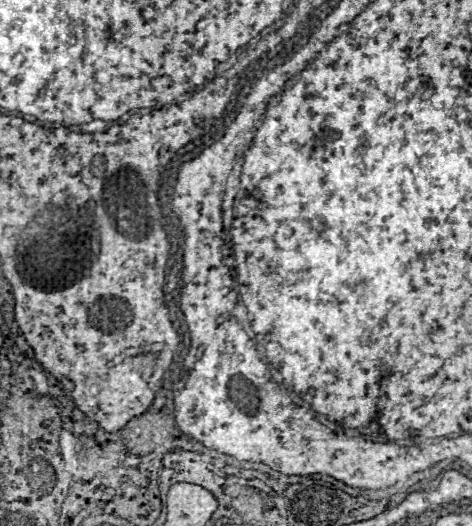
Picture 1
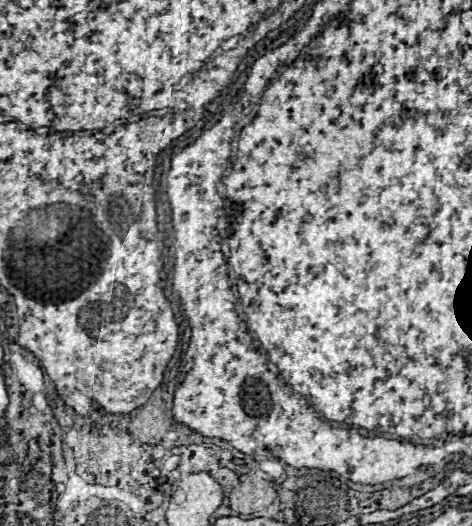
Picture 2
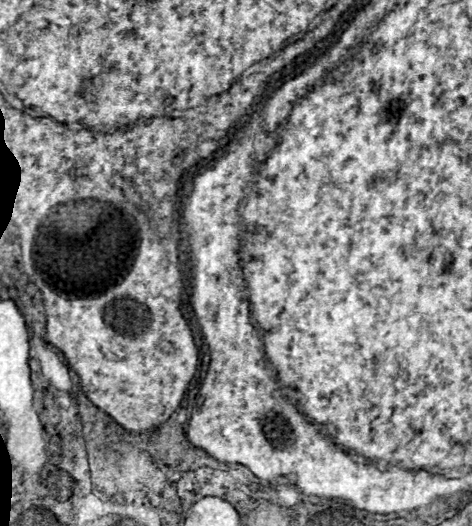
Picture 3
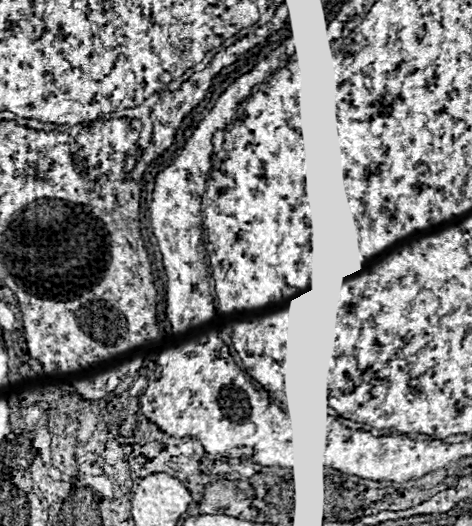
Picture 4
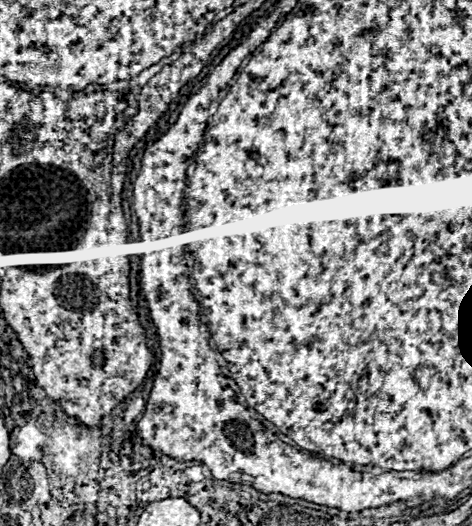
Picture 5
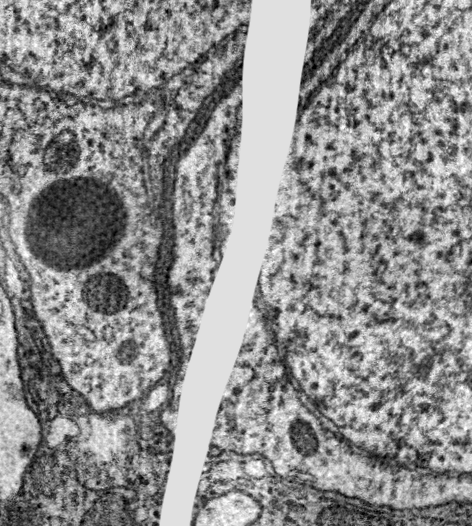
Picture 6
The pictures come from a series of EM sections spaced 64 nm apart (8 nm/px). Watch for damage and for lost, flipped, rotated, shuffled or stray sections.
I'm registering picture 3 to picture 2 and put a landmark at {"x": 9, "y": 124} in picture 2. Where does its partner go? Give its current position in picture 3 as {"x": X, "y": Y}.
{"x": 41, "y": 120}

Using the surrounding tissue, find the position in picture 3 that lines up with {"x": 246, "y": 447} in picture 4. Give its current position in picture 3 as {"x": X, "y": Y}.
{"x": 291, "y": 476}

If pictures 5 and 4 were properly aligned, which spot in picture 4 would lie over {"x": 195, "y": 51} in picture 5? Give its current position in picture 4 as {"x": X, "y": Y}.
{"x": 195, "y": 77}

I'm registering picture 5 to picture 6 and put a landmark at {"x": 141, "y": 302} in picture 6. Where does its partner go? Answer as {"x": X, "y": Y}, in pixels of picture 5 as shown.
{"x": 113, "y": 300}

